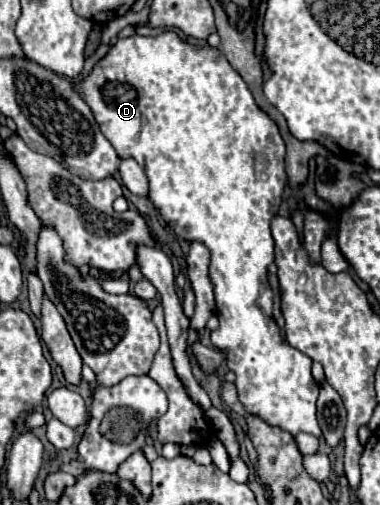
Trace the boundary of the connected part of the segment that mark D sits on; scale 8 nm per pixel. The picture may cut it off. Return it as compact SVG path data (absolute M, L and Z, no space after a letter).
M163 31L163 33L153 35L153 37L133 35L133 37L119 39L115 45L111 45L109 53L91 69L91 73L87 77L69 79L69 83L83 97L83 101L91 107L91 111L95 115L95 121L99 123L103 135L109 139L109 143L115 147L115 151L121 155L121 159L123 157L133 157L143 167L145 175L149 179L149 199L157 207L157 211L161 213L161 217L167 221L167 225L173 230L175 235L183 237L183 239L189 239L189 241L201 241L211 251L209 279L211 279L211 283L215 287L217 317L219 317L219 323L221 323L219 329L211 333L211 343L215 347L219 347L219 349L227 349L229 351L227 365L237 375L235 385L237 385L237 391L239 391L239 401L245 405L245 409L249 413L261 417L263 421L267 421L271 425L279 425L281 429L289 431L291 435L297 435L297 433L305 431L305 433L311 433L311 435L319 437L321 429L319 429L319 423L315 419L319 385L311 377L311 359L281 339L279 327L277 327L277 323L271 317L273 293L271 293L269 283L267 283L267 267L273 263L273 237L271 237L271 231L269 231L269 221L271 221L271 217L277 213L277 209L281 205L281 195L283 195L283 189L285 189L285 183L287 183L287 173L285 173L285 165L283 165L285 143L283 143L283 139L279 135L277 125L255 103L251 91L247 89L247 83L231 67L231 63L225 59L225 55L219 49L213 49L213 47L203 47L203 49L191 47L189 43L181 41L175 31Z

